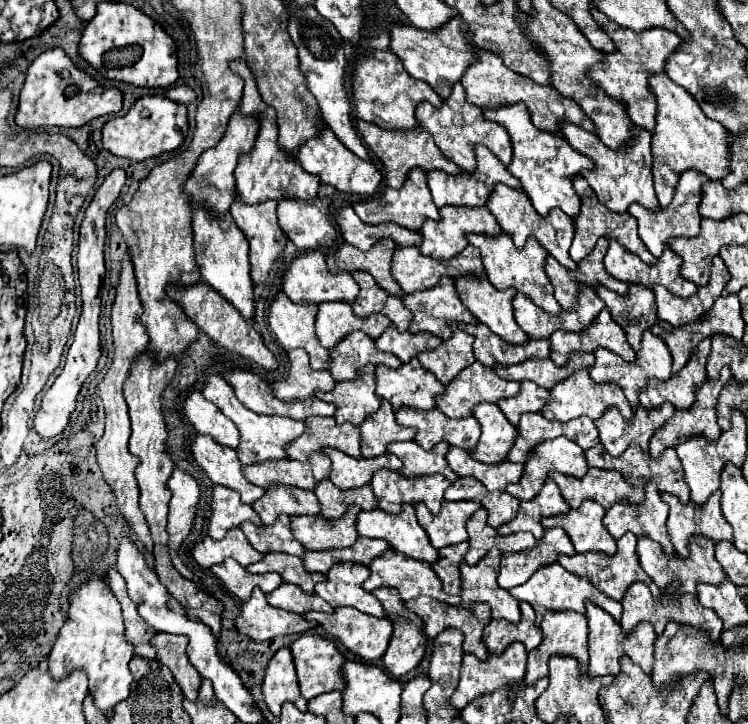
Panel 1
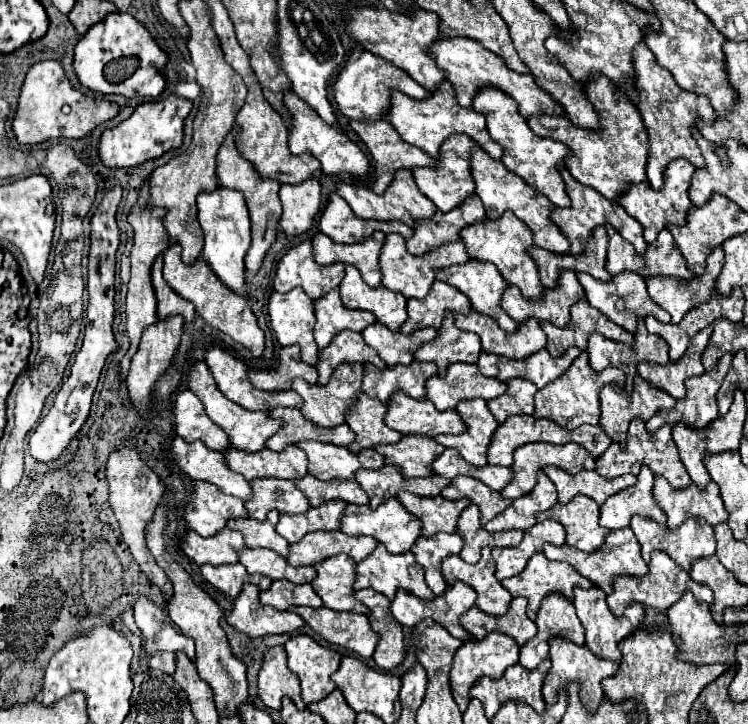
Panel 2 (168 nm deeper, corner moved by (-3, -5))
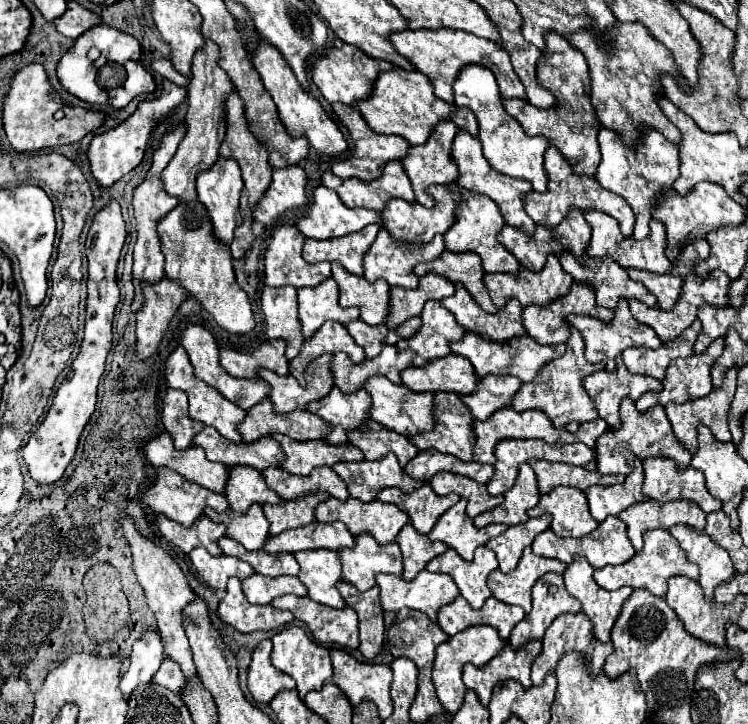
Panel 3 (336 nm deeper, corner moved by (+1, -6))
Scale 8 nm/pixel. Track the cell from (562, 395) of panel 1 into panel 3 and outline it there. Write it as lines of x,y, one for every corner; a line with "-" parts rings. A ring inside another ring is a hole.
572,329
572,337
566,343
566,355
562,359
542,367
542,371
538,373
538,377
534,381
524,383
518,391
518,395
514,397
512,407
518,413
532,411
532,409
542,411
548,415
548,419
558,429
566,429
566,425
570,421
576,421
576,423
594,421
598,417
598,413
594,411
594,405
590,403
590,397
586,395
584,379
596,371
602,371
602,363
588,363
584,359
584,339
582,339
582,335
578,335
576,329

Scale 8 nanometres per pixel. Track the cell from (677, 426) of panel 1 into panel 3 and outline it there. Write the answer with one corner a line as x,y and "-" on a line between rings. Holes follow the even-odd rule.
716,339
702,355
692,355
690,359
676,359
674,363
670,363
668,371
666,371
666,379
664,379
664,389
660,393
650,393
650,395
642,395
642,399
638,399
636,409
646,413
648,409
656,407
656,405
668,405
668,403
688,403
694,399
702,399
712,391
712,381
710,381
710,369
714,365
714,361
722,355
724,351
724,339

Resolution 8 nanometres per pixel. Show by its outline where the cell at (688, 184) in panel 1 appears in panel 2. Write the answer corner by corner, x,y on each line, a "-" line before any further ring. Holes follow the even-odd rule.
676,158
674,162
670,162
670,166
666,166
666,182
664,182
662,190
652,190
650,184
640,182
640,184
628,186
626,192
618,198
622,208
644,226
644,240
648,244
652,244
656,240
658,232
662,228
666,228
668,224
676,224
676,226
684,224
686,210
692,206
692,202
688,198
692,174
694,174
694,166
690,162
686,162
686,158

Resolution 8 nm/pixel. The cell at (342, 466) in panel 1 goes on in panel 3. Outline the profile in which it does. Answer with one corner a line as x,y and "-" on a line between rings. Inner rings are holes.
280,433
274,435
274,439
282,445
286,453
286,463
282,469
294,473
294,475
310,475
312,469
328,465
334,467
340,462
363,461
363,453
354,445
330,445
328,441
294,441
290,437
284,437

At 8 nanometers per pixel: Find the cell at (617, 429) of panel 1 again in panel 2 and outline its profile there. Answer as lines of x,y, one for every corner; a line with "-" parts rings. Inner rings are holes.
638,374
634,376
634,388
632,388
632,392
628,392
624,386
606,384
600,390
598,396
600,396
600,426
620,446
626,446
626,432
628,432
628,424
630,424
632,418
642,418
646,422
660,408
672,410
674,404
676,404
676,400
670,398
670,394
662,394
662,390
654,390
654,386
650,386
648,380
644,380

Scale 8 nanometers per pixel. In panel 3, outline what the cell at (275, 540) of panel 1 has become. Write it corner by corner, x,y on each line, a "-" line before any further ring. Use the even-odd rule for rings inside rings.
258,505
250,507
250,511
246,511
246,515
238,515
236,511
230,511
230,509
224,513
206,509
206,515
218,523
224,523
228,527
226,535
232,537
234,541
242,543
248,551
264,549
264,545
270,537
270,533
268,533
270,521
262,513
262,507
258,507

